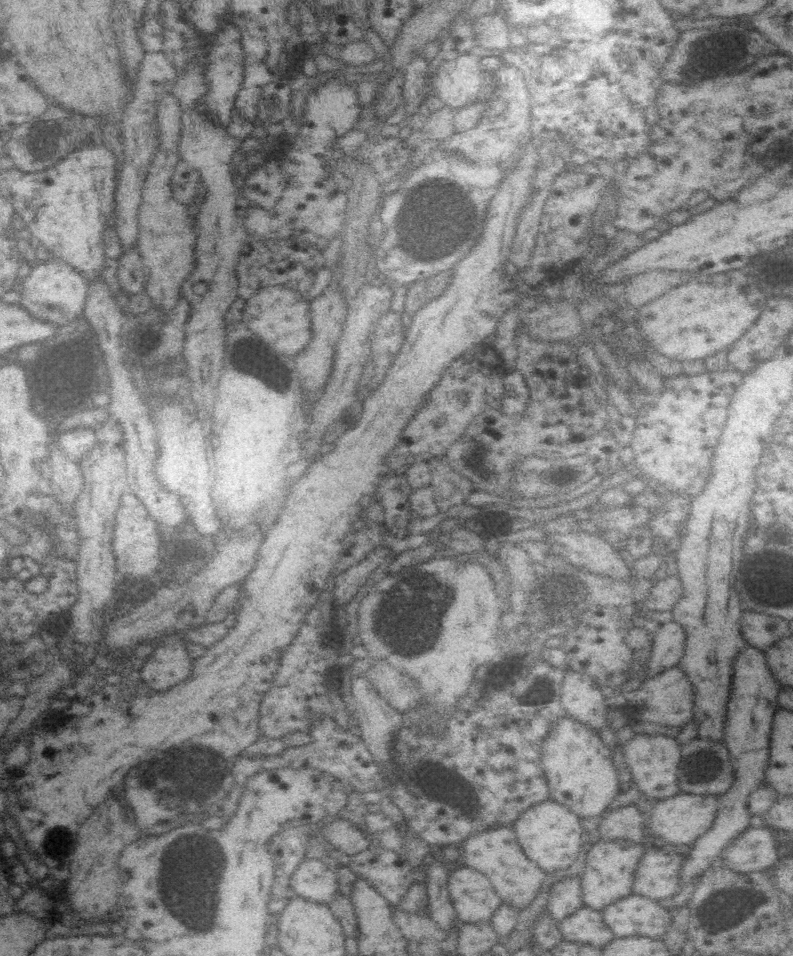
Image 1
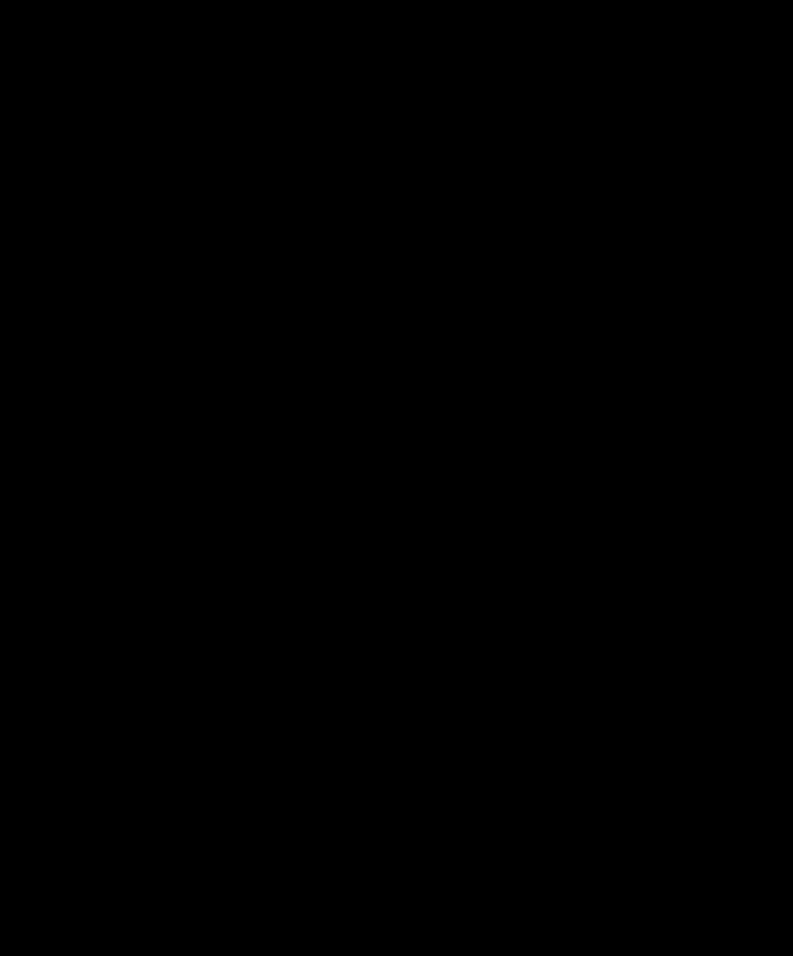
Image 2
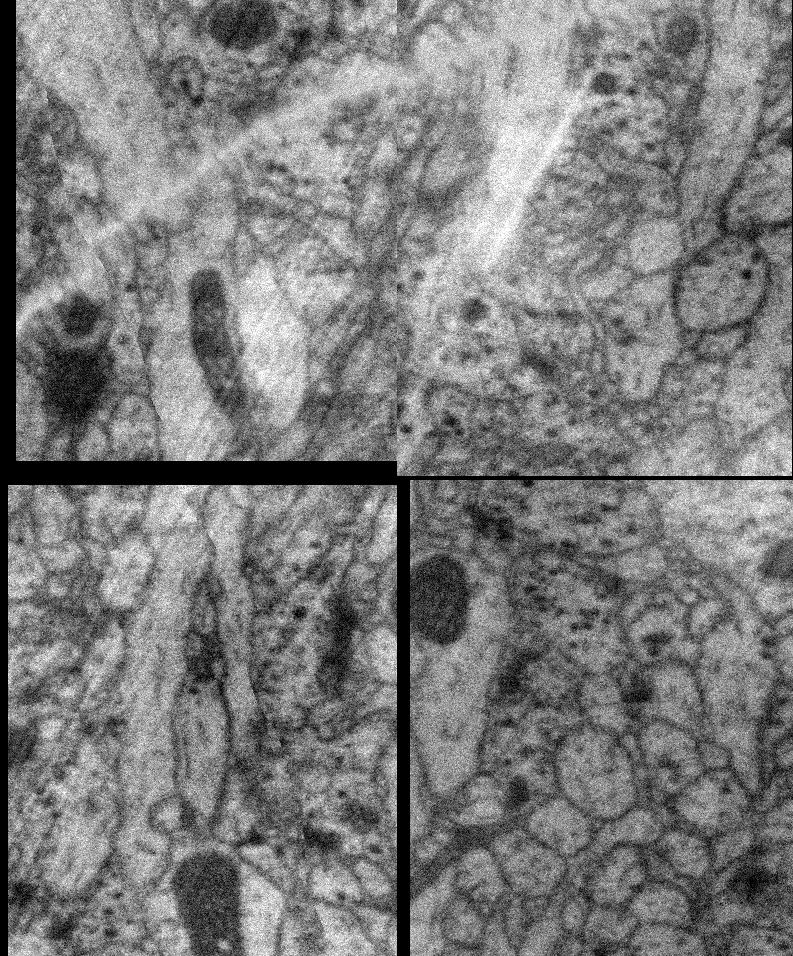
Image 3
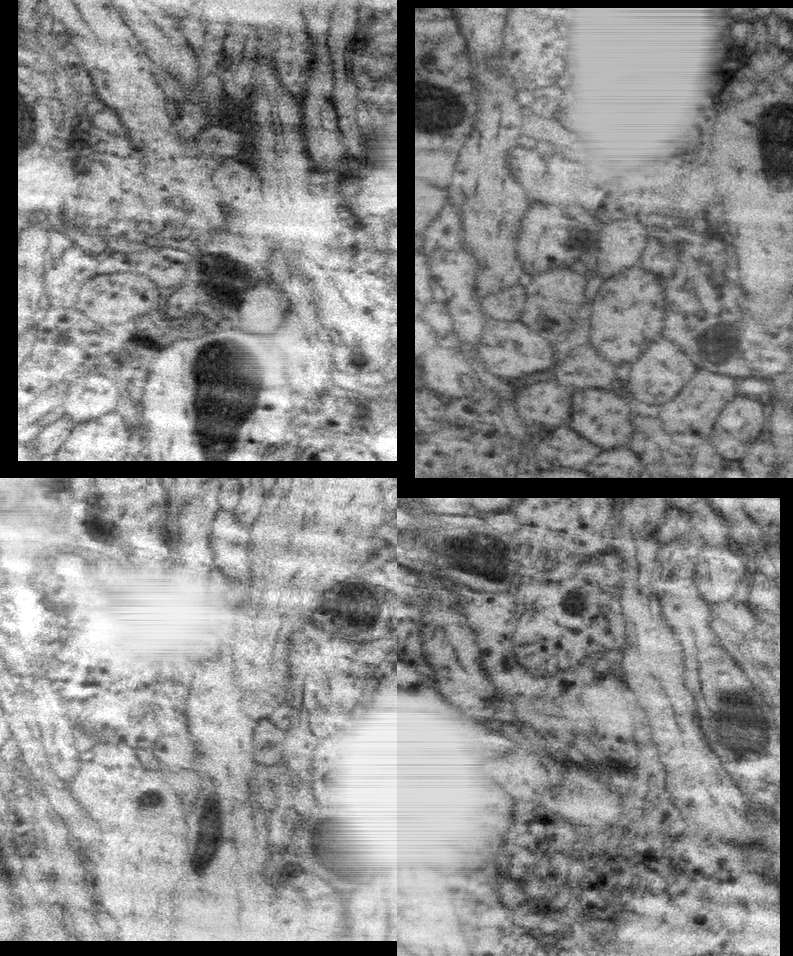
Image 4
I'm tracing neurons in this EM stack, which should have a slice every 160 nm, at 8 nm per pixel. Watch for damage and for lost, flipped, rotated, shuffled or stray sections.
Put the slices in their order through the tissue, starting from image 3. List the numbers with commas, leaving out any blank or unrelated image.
3, 4, 1

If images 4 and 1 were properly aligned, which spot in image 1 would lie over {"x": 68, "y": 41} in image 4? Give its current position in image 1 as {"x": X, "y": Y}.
{"x": 345, "y": 537}

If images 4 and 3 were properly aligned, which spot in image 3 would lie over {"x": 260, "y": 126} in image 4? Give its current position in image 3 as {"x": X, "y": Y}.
{"x": 175, "y": 637}

